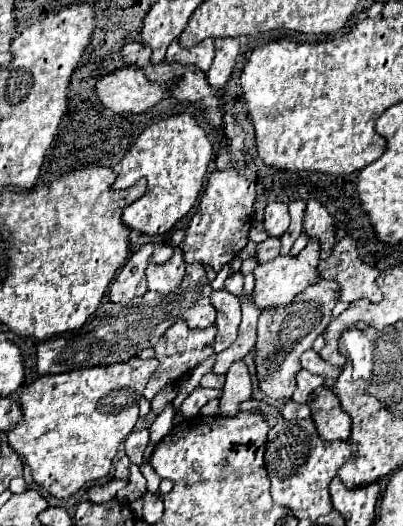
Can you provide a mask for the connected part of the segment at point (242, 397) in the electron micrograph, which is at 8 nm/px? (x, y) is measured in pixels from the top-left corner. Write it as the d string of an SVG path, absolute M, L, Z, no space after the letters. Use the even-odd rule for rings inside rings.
M238 361L230 367L226 375L226 385L222 389L220 397L220 415L234 417L240 413L240 403L248 401L252 395L252 383L250 383L250 373L244 365L244 361Z

